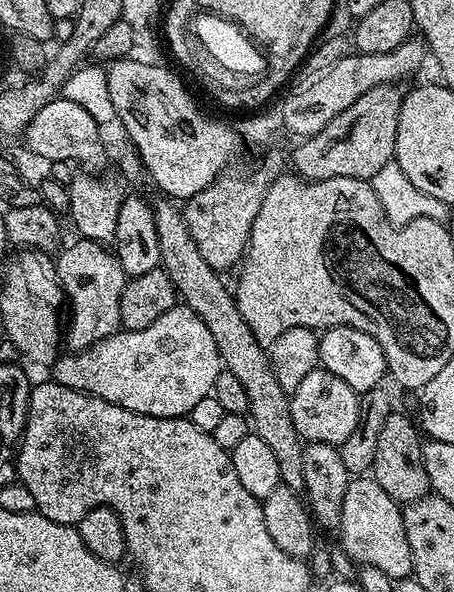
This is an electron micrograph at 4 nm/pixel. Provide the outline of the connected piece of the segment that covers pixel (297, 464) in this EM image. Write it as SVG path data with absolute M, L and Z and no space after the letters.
M162 200L163 202L155 202L153 209L155 212L155 223L157 224L157 244L160 244L162 260L161 268L170 278L170 282L174 284L174 288L180 301L200 316L205 326L213 335L213 340L217 343L217 350L222 356L224 369L232 372L233 376L244 385L245 394L249 397L248 419L252 431L259 435L261 440L269 446L273 451L273 456L277 459L278 474L280 483L290 488L291 491L301 494L304 490L304 442L293 424L290 395L288 391L281 388L281 384L277 381L277 376L273 375L270 355L257 340L256 336L249 329L245 318L241 316L240 309L237 308L234 293L229 286L225 286L221 280L222 275L209 264L201 255L200 249L193 240L193 236L189 232L189 228L183 219L182 209L174 201Z

